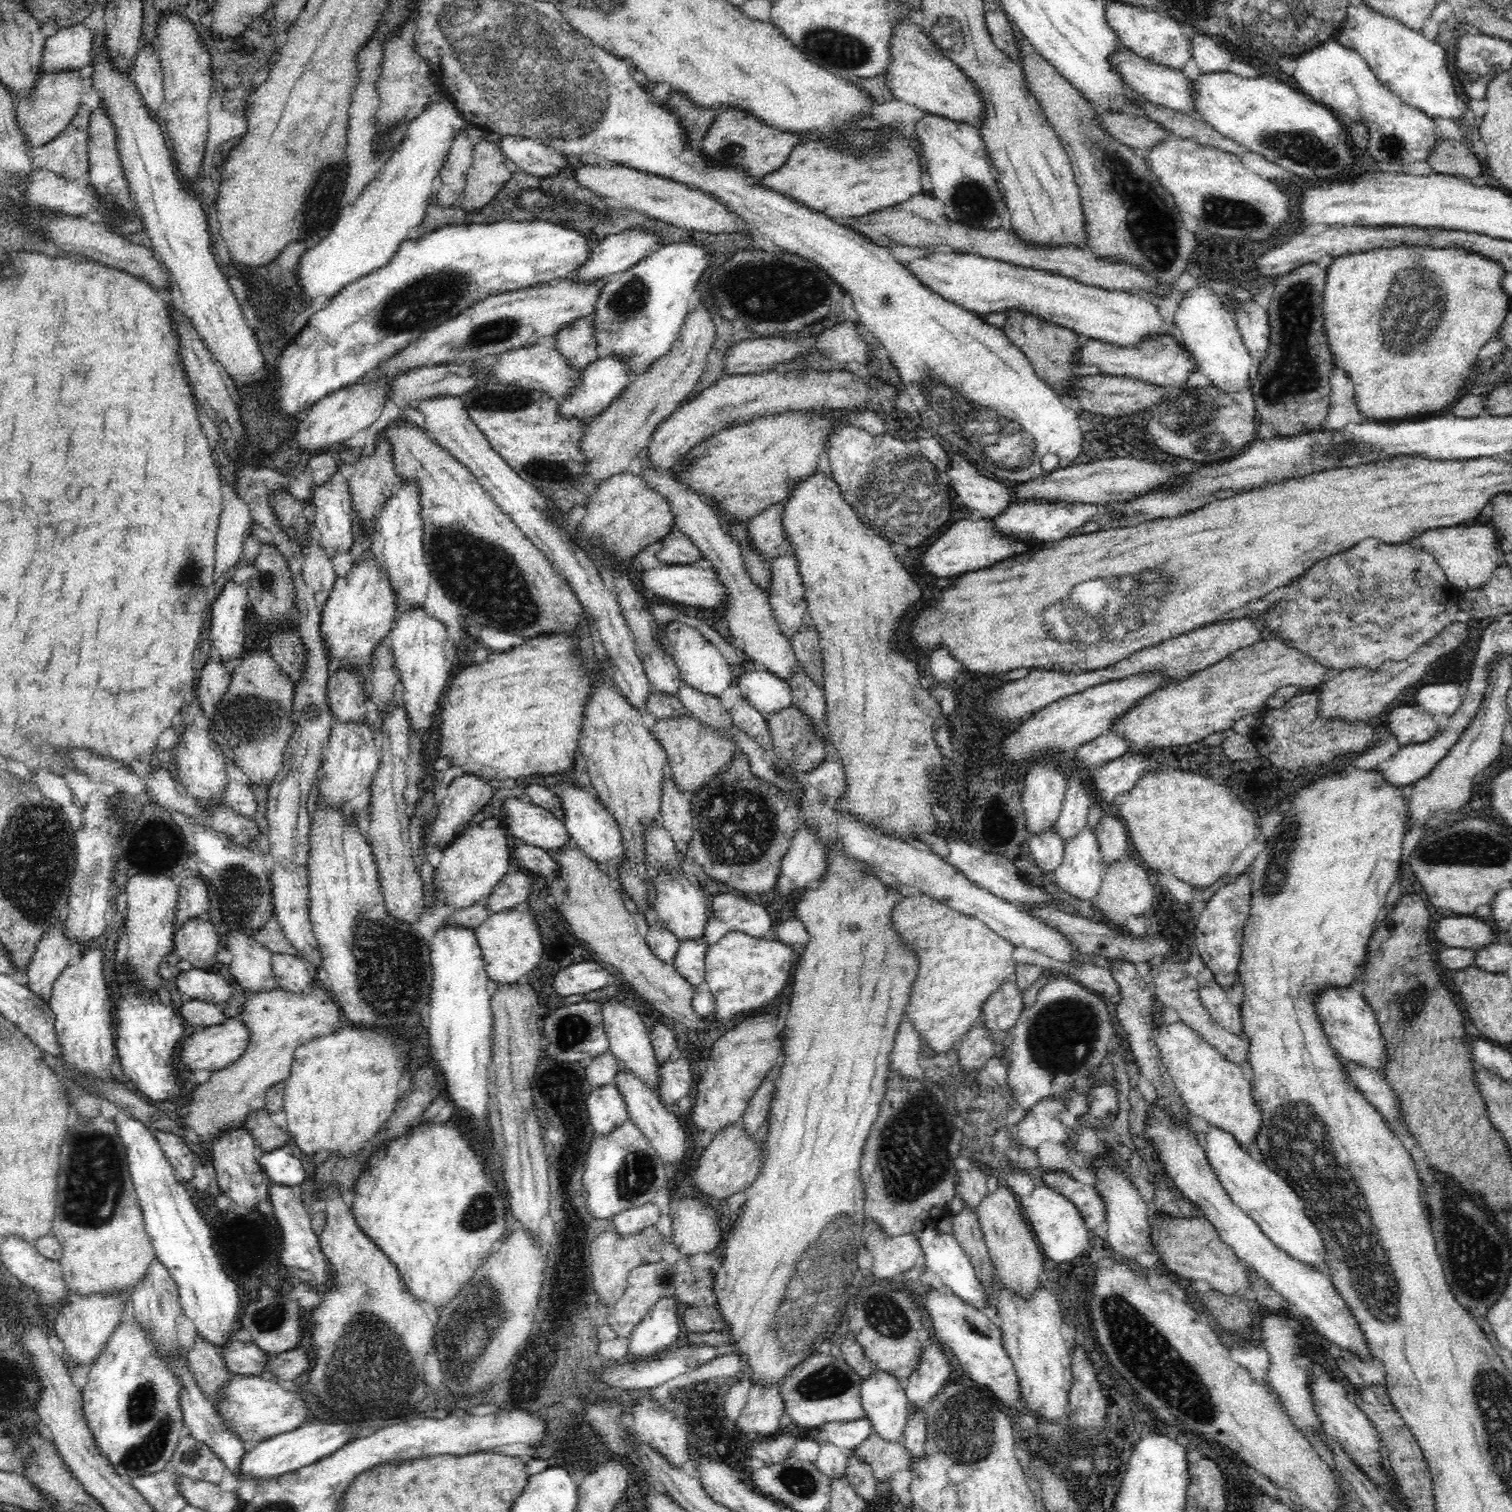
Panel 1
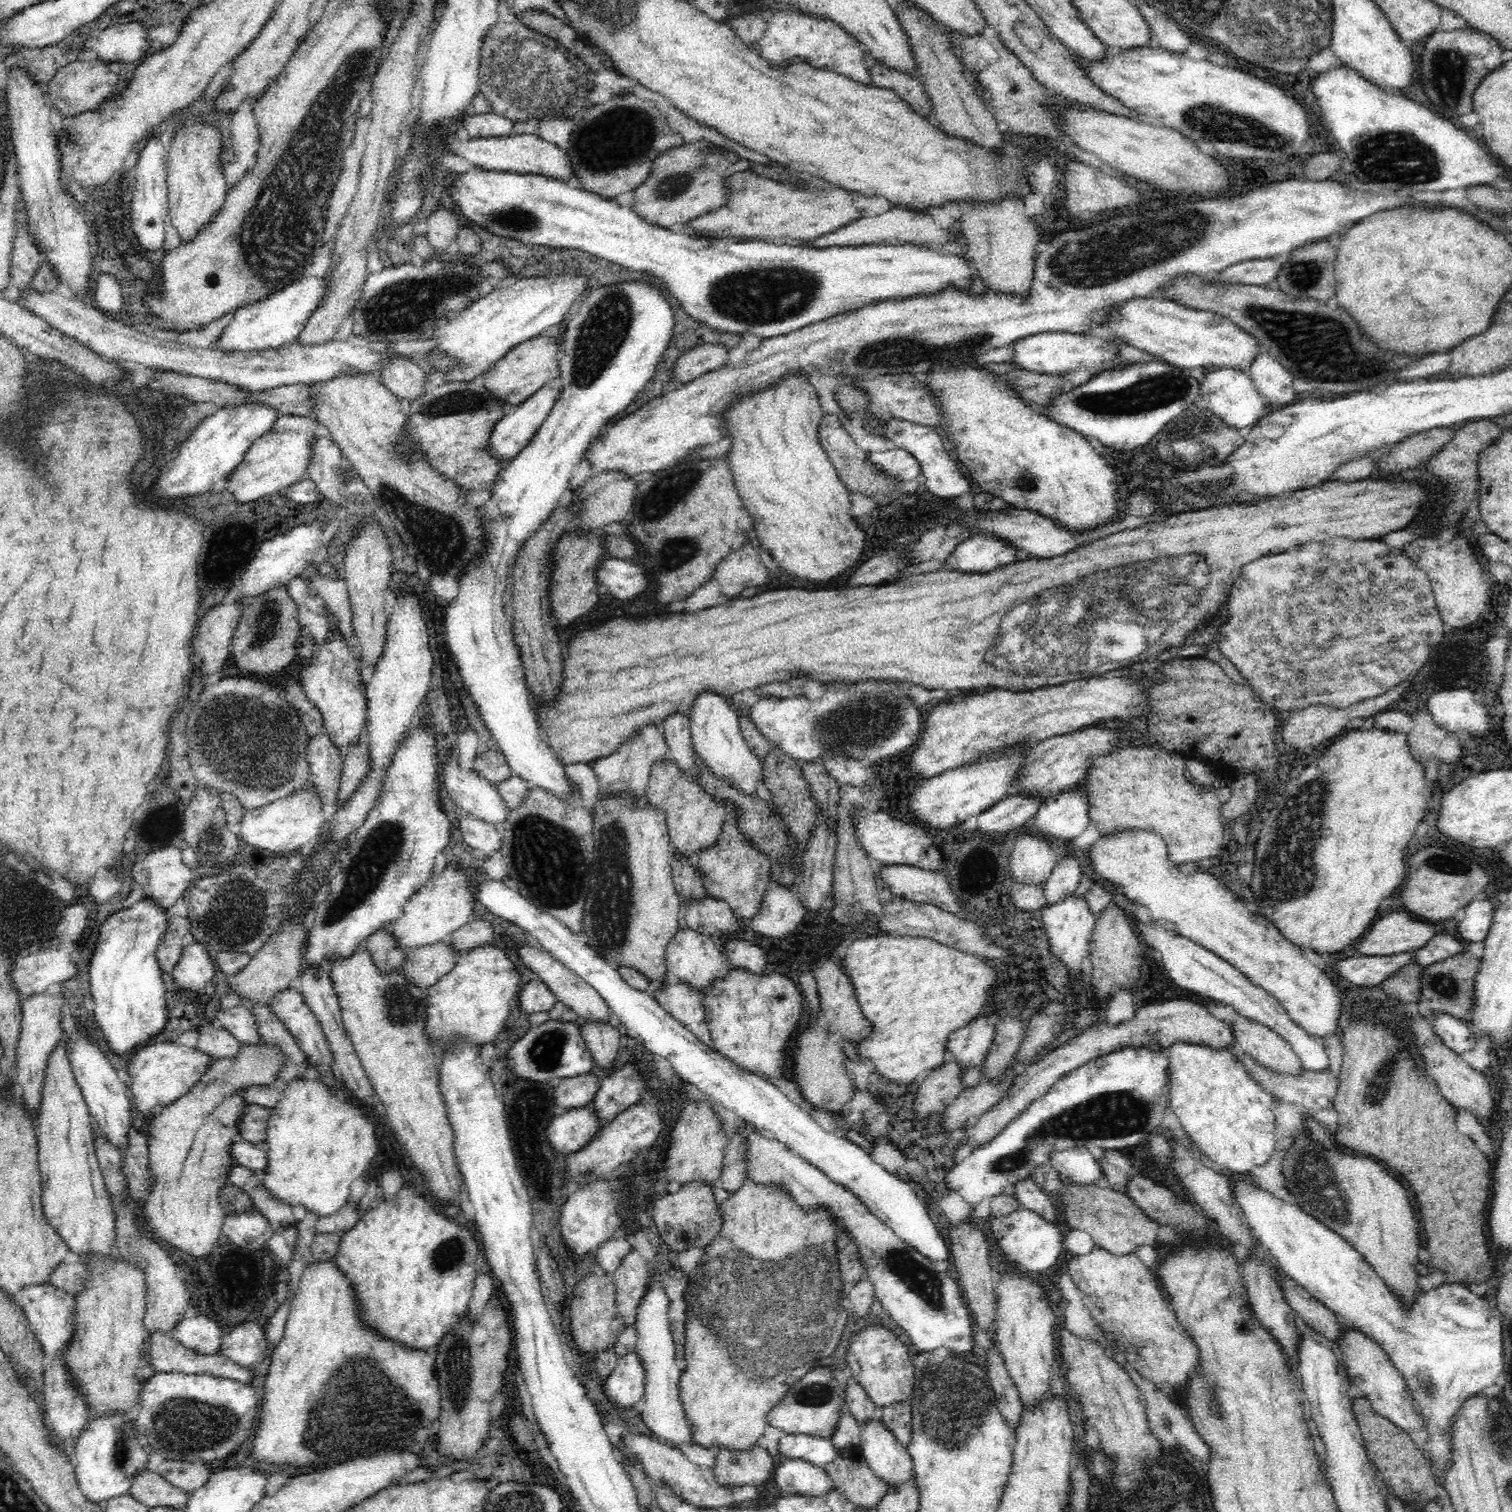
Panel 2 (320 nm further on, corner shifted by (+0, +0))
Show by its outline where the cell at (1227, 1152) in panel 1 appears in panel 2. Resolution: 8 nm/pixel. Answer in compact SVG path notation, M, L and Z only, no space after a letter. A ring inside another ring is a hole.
M1244 1180L1244 1182L1238 1182L1236 1188L1234 1188L1234 1196L1236 1196L1235 1199L1237 1204L1242 1206L1241 1212L1246 1214L1245 1218L1250 1222L1249 1228L1252 1234L1254 1234L1256 1240L1260 1241L1260 1244L1264 1245L1264 1248L1268 1250L1273 1259L1277 1261L1279 1268L1282 1268L1282 1270L1286 1272L1286 1276L1290 1276L1291 1280L1296 1280L1296 1283L1300 1284L1313 1298L1316 1298L1317 1301L1324 1304L1333 1313L1336 1313L1336 1317L1338 1317L1338 1321L1341 1324L1348 1324L1348 1327L1356 1328L1356 1331L1364 1333L1364 1335L1367 1335L1370 1339L1374 1340L1374 1342L1378 1343L1382 1347L1382 1350L1391 1358L1392 1364L1403 1374L1416 1403L1415 1410L1417 1410L1425 1420L1428 1438L1426 1438L1424 1450L1426 1450L1428 1460L1433 1466L1433 1474L1437 1477L1439 1482L1439 1477L1442 1476L1442 1472L1450 1470L1450 1462L1452 1462L1452 1449L1450 1449L1452 1435L1450 1435L1450 1428L1452 1428L1452 1424L1454 1424L1456 1412L1461 1410L1461 1407L1465 1404L1467 1399L1470 1399L1474 1394L1479 1394L1484 1388L1492 1386L1494 1380L1498 1380L1498 1378L1502 1376L1502 1369L1504 1366L1503 1314L1500 1314L1497 1307L1496 1310L1490 1310L1490 1308L1488 1308L1488 1300L1482 1300L1482 1298L1470 1291L1470 1287L1458 1285L1457 1283L1450 1283L1444 1286L1438 1286L1438 1288L1432 1288L1424 1292L1424 1294L1420 1294L1420 1298L1416 1298L1416 1300L1412 1302L1412 1306L1407 1306L1407 1304L1403 1304L1399 1300L1399 1297L1396 1296L1390 1288L1387 1288L1386 1282L1380 1278L1368 1262L1364 1261L1364 1258L1360 1256L1360 1253L1358 1253L1352 1245L1349 1245L1340 1234L1329 1229L1317 1218L1312 1218L1312 1215L1305 1211L1300 1211L1297 1207L1294 1208L1294 1205L1290 1205L1290 1203L1286 1204L1286 1201L1282 1202L1282 1200L1278 1200L1277 1197L1274 1197L1270 1192L1266 1192L1265 1189L1262 1190L1262 1188L1252 1186L1250 1181L1246 1182L1246 1180Z

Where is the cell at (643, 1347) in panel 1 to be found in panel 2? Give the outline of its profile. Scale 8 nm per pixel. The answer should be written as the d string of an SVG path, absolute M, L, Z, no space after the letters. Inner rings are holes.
M632 1350L620 1356L614 1370L604 1380L604 1396L618 1410L634 1409L645 1393L645 1372L638 1355Z

